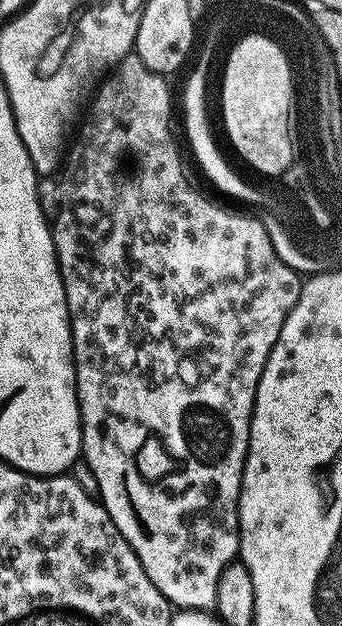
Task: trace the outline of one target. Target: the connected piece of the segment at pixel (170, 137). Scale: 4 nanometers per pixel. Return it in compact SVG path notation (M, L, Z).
M134 53L126 55L113 68L110 74L100 82L93 98L90 100L89 110L86 112L86 115L88 114L87 120L85 120L86 115L82 120L82 123L84 123L83 128L79 131L79 140L76 141L75 148L73 148L73 143L69 151L69 163L71 159L71 191L69 187L69 193L63 196L61 213L57 213L57 217L53 220L51 236L55 242L55 256L59 262L59 272L63 278L63 288L67 298L67 312L71 318L71 344L75 350L75 392L79 398L79 417L83 421L83 450L81 455L87 461L90 469L92 469L94 476L97 477L97 485L99 486L98 498L101 500L103 508L109 513L113 525L117 525L121 537L125 537L125 541L129 541L133 553L137 553L145 573L149 573L149 581L153 581L153 585L157 585L157 589L161 589L161 593L166 597L168 603L179 609L211 609L214 608L215 598L217 597L217 577L221 575L223 570L232 563L239 553L239 490L243 480L245 457L249 449L251 410L255 404L257 385L261 381L261 373L265 369L265 361L269 361L269 353L273 353L271 341L277 341L277 337L281 337L281 325L285 325L285 317L289 317L291 311L287 308L287 305L273 305L271 295L257 295L257 291L253 291L253 275L241 275L239 239L229 239L229 213L232 208L227 205L218 207L213 200L206 199L201 192L194 191L187 184L187 175L183 172L182 161L179 160L179 147L175 144L174 133L171 132L171 91L167 88L167 83L168 80L164 76L157 74L155 71L150 71L145 65L145 61L141 61L141 57Z

